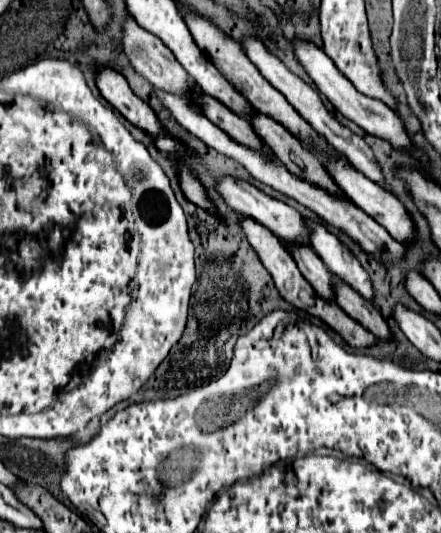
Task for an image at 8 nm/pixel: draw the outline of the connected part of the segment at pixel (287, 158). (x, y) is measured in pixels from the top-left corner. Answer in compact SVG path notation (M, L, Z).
M256 114L256 118L252 120L252 126L256 134L262 138L262 142L266 142L266 146L276 154L276 158L288 168L288 172L302 178L304 182L310 182L326 190L336 198L344 198L344 192L336 186L328 170L324 170L322 162L314 158L314 154L308 152L302 146L302 142L294 138L282 124L278 124L268 116Z

